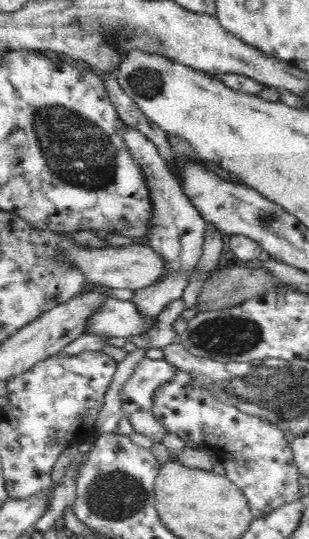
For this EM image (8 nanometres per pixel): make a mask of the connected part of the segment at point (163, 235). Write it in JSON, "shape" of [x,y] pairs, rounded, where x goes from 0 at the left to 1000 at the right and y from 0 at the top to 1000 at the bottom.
{"shape":[[[414,234],[405,236],[401,258],[430,297],[453,304],[466,319],[485,356],[485,373],[495,375],[492,406],[472,417],[482,425],[479,455],[531,479],[534,492],[547,499],[547,508],[537,508],[505,529],[440,538],[430,560],[460,584],[511,588],[518,577],[550,558],[589,551],[589,544],[608,529],[608,518],[615,518],[615,503],[641,492],[641,482],[654,473],[670,410],[641,395],[615,367],[595,360],[579,332],[492,262],[460,250],[453,243],[421,239]]]}

